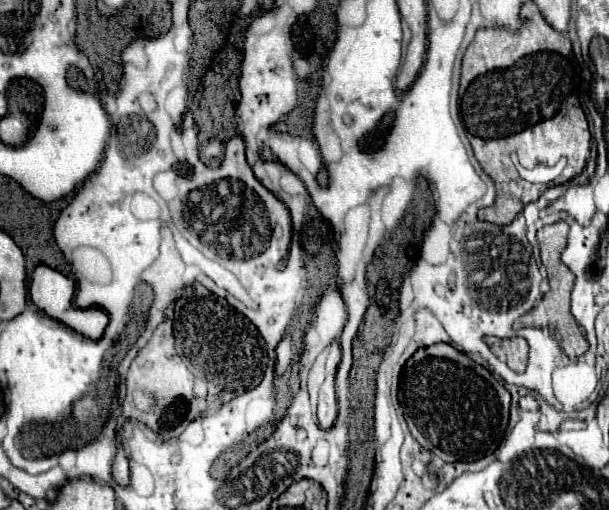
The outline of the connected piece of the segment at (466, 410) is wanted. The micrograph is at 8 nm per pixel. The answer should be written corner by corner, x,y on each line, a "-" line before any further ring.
450,343
420,347
406,361
398,399
412,437
444,463
470,463
492,455
508,427
510,393
504,383

